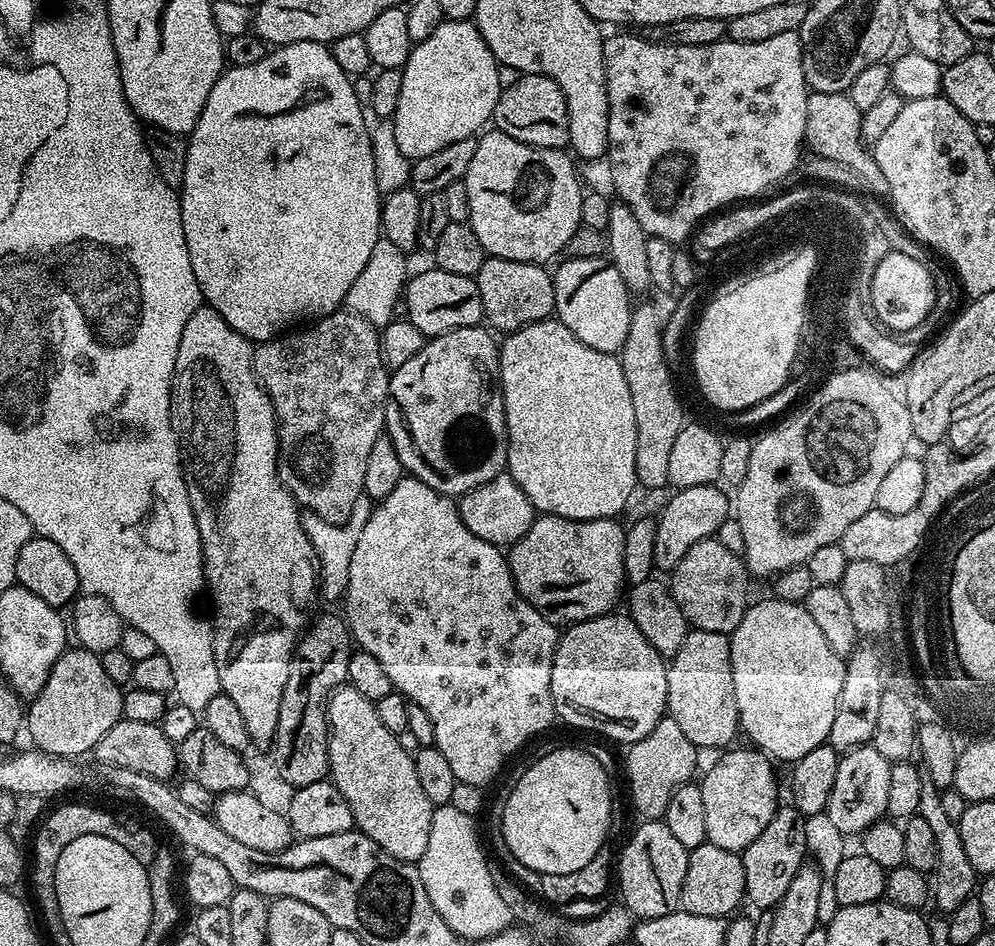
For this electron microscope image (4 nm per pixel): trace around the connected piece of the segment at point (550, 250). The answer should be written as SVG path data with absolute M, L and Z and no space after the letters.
M488 131L476 140L474 158L470 158L470 166L462 181L470 202L468 223L472 225L474 234L478 234L478 242L482 242L488 256L547 265L547 260L555 261L567 249L570 234L582 227L580 211L584 192L576 181L573 157L559 148L535 148L510 138L505 132Z

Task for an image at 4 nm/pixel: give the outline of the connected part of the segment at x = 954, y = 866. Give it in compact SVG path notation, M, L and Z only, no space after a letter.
M922 771L922 802L918 814L926 818L926 823L930 825L930 831L933 832L936 843L936 866L930 896L934 904L936 900L937 913L951 914L958 910L958 906L962 906L962 902L973 899L978 887L978 873L974 870L974 866L970 866L970 857L966 855L966 849L962 847L959 823L951 820L942 807L941 793L931 781L931 771Z

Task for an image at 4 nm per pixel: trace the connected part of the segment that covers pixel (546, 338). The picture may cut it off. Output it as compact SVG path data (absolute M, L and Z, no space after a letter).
M559 319L539 320L530 326L509 332L499 345L500 350L500 389L504 392L504 421L508 427L508 467L507 475L522 486L526 498L535 506L537 513L545 516L561 516L571 520L607 520L619 517L619 512L628 504L632 491L637 491L636 467L636 427L634 426L634 402L630 402L630 386L622 374L619 359L611 352L599 352L586 342L582 342Z

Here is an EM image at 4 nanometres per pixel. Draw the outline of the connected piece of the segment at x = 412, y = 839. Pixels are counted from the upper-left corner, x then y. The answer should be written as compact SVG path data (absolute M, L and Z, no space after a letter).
M341 686L328 699L328 771L332 783L342 790L350 810L355 827L368 836L386 854L416 864L426 854L426 842L430 842L430 822L434 806L426 798L418 774L414 771L413 753L404 749L405 741L395 736L378 718L375 703L366 694L358 694L351 686Z

